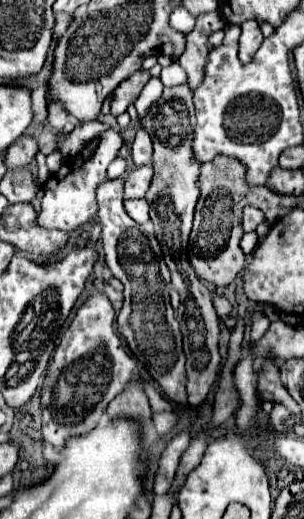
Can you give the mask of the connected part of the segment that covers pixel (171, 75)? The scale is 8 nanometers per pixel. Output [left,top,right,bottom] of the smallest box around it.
[160,62,188,86]

